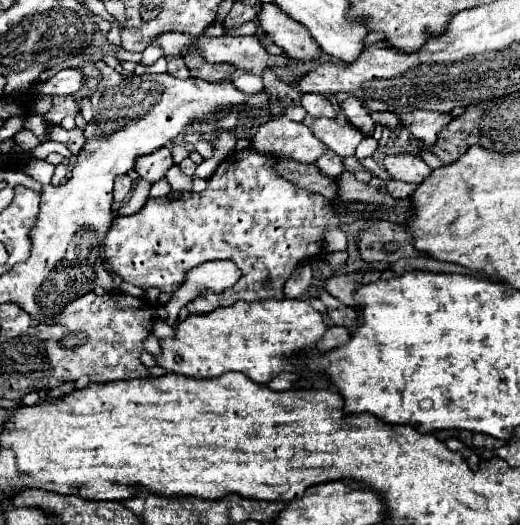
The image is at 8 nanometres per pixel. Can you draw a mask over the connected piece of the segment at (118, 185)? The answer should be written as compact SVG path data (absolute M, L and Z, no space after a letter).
M122 175L114 181L114 201L124 201L132 191L132 179L128 175Z

